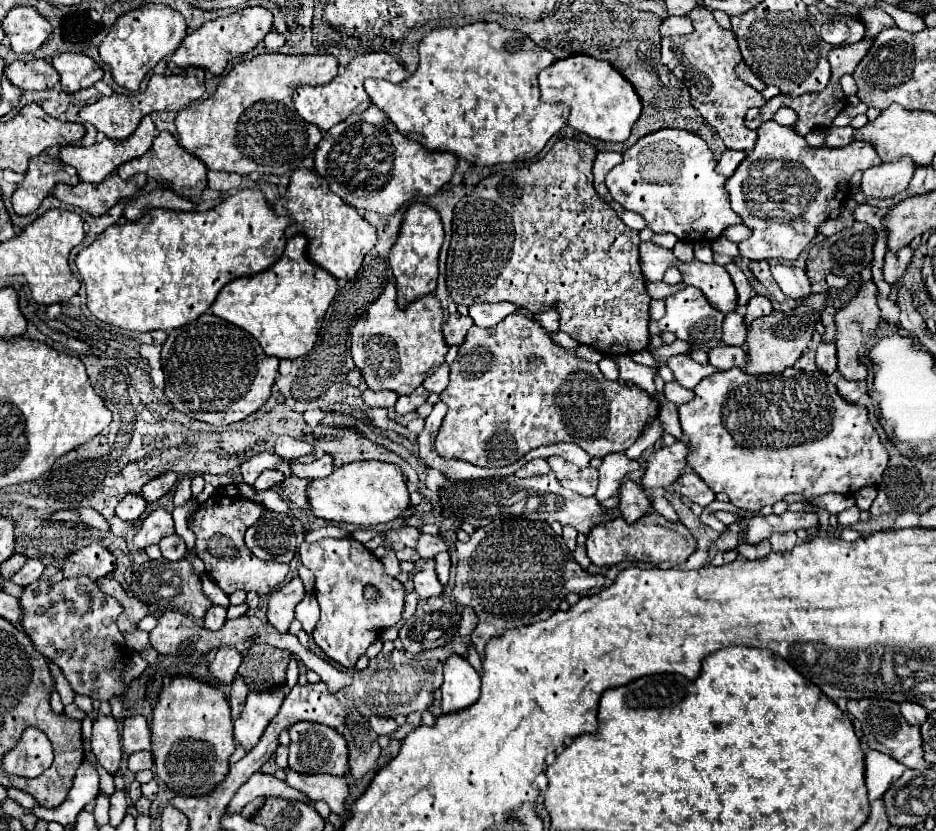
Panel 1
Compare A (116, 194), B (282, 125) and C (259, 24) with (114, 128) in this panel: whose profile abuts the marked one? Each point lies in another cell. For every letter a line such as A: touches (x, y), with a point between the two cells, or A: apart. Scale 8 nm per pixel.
A: apart
B: touches (190, 103)
C: touches (184, 69)

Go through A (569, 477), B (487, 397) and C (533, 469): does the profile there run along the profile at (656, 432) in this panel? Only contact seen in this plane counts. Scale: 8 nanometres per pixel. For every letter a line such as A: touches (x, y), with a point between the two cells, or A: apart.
A: apart
B: touches (640, 434)
C: apart

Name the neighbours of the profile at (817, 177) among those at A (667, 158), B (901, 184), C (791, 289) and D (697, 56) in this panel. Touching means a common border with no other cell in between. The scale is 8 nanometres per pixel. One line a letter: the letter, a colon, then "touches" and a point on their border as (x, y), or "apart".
A: touches (730, 202)
B: touches (872, 165)
C: touches (779, 259)
D: touches (755, 142)

